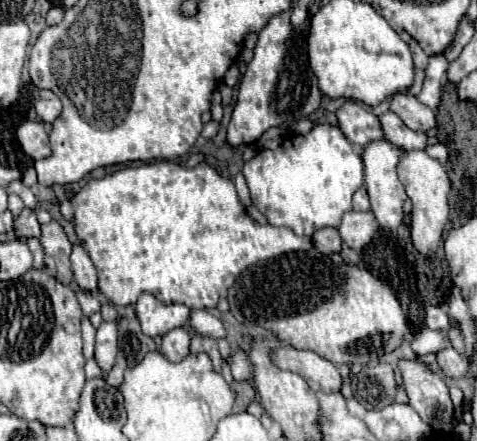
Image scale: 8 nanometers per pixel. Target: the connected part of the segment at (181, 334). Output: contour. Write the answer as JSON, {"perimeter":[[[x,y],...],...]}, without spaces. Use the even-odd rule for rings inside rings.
{"perimeter":[[[175,328],[171,332],[167,332],[163,336],[163,344],[161,344],[161,352],[171,360],[171,362],[179,362],[189,354],[189,342],[191,336],[185,328]]]}

